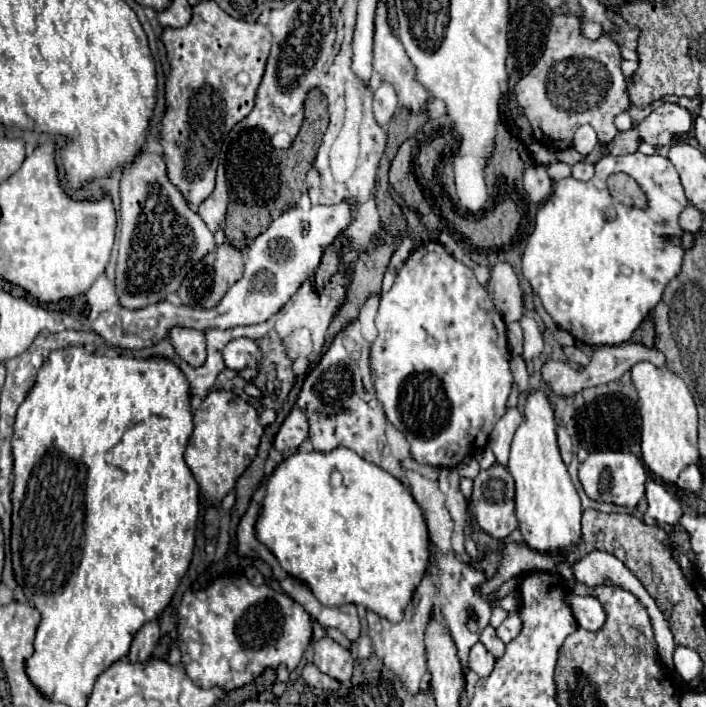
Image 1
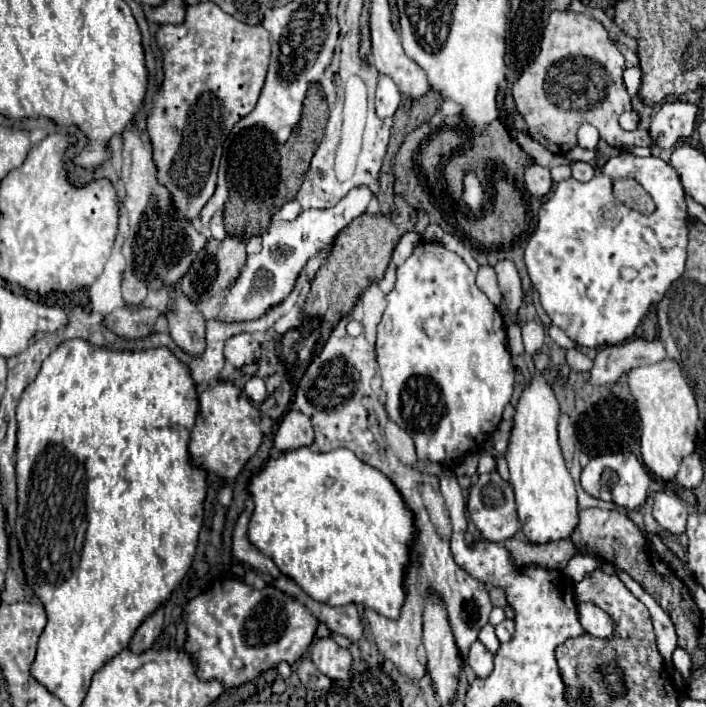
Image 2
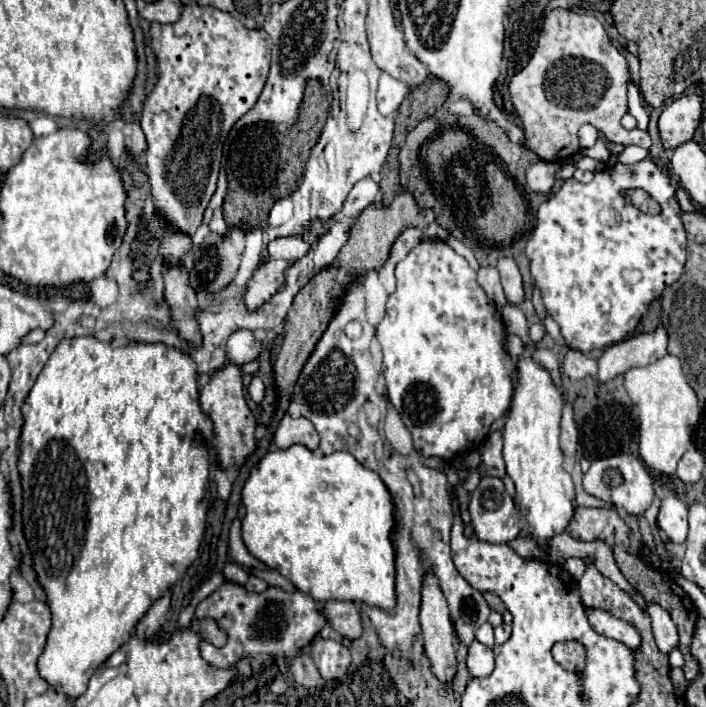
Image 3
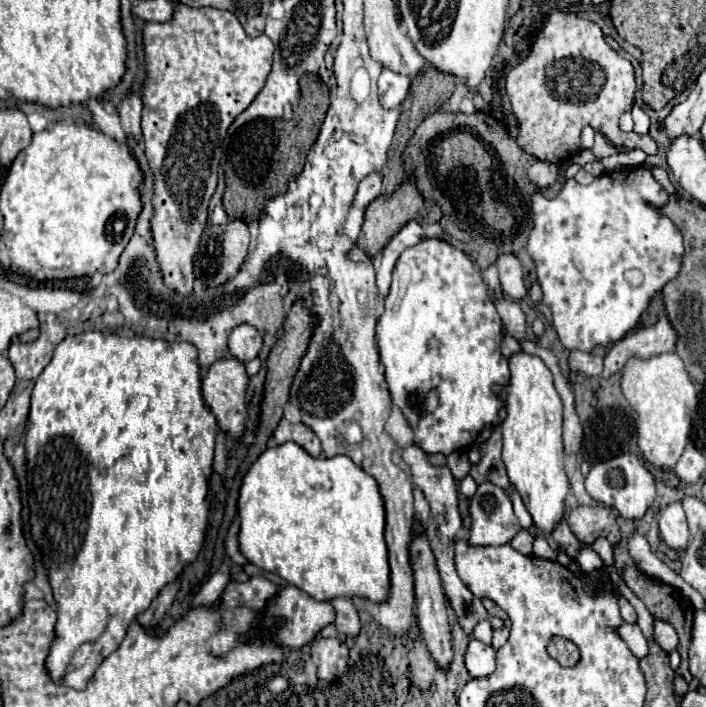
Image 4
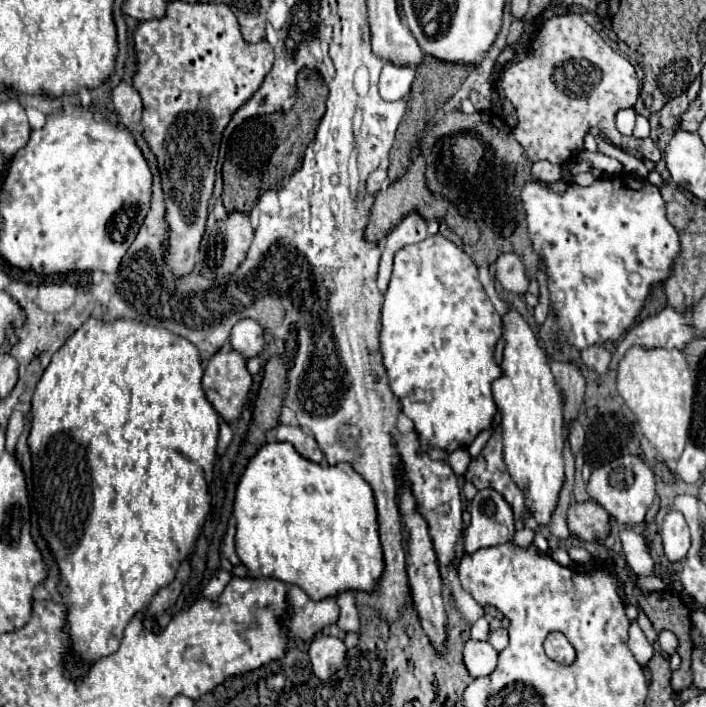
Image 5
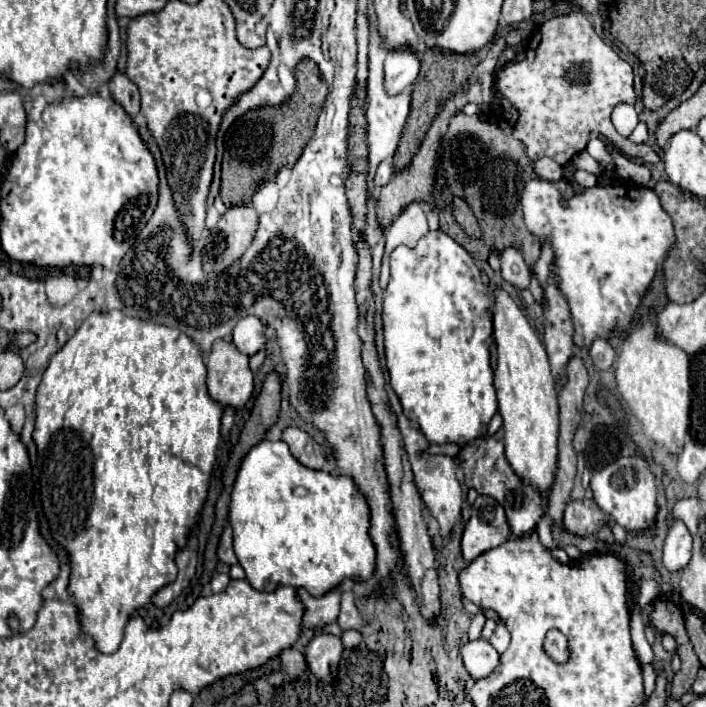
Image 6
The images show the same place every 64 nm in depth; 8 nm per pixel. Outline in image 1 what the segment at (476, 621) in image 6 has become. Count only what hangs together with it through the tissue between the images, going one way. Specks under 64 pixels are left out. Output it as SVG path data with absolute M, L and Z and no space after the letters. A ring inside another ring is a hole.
M486 626L486 628L484 628L484 632L482 632L482 636L480 636L480 642L482 642L496 658L500 658L500 656L504 654L504 642L496 636L496 630L494 630L492 626Z

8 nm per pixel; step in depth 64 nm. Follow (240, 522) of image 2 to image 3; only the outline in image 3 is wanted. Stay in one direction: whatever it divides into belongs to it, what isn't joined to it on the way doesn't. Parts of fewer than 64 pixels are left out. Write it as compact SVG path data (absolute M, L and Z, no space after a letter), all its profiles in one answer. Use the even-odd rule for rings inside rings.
M236 518L236 520L232 522L232 526L230 526L228 552L230 552L230 556L232 556L238 564L242 564L242 566L246 566L246 568L252 568L252 566L256 566L256 568L266 568L262 562L258 562L256 558L252 558L252 556L248 554L244 542L242 542L242 536L240 536L240 518Z

